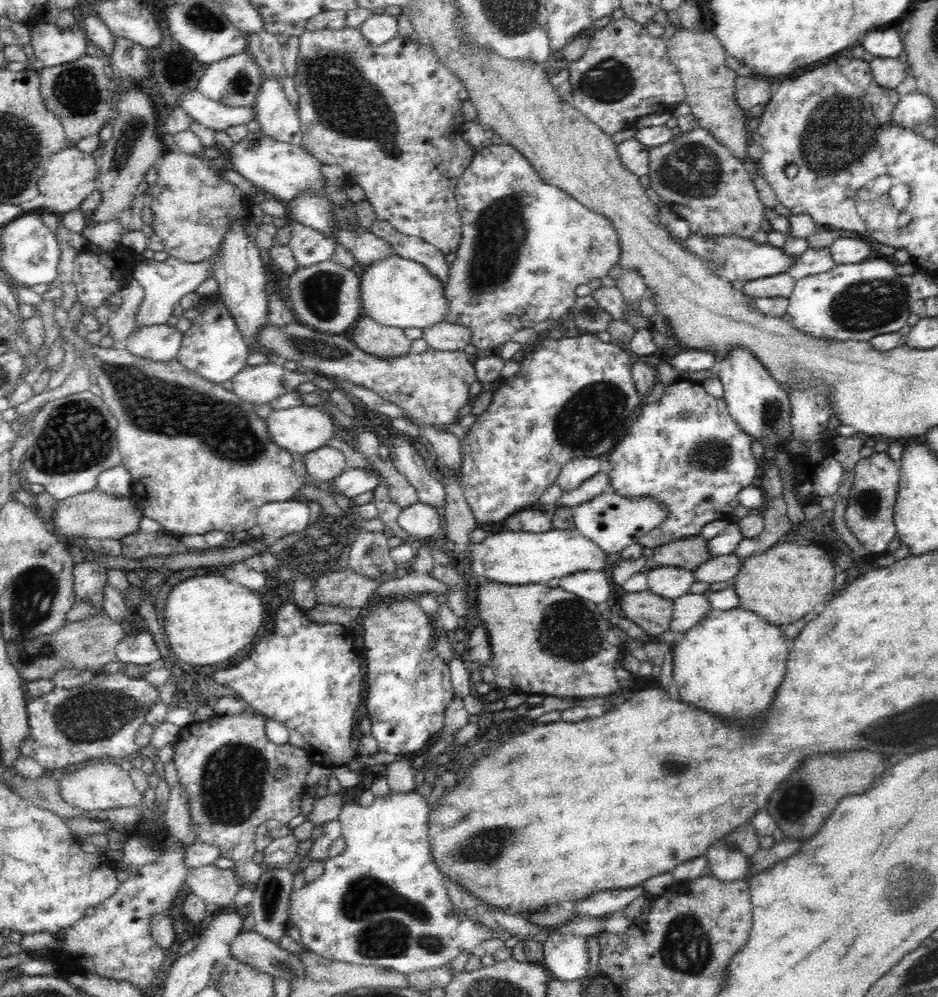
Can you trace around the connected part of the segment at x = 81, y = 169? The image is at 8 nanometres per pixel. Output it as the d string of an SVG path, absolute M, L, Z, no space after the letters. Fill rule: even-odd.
M70 146L53 154L38 186L38 190L45 198L43 210L57 216L76 210L80 203L96 190L98 173L98 161L92 157L92 153L82 152L76 146Z

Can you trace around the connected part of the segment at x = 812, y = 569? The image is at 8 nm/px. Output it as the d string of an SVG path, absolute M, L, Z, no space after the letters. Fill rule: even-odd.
M779 540L772 548L762 554L747 556L739 566L735 578L732 580L739 596L739 606L757 614L770 624L782 626L792 624L804 617L807 612L812 612L818 604L826 604L831 598L834 589L834 574L838 570L834 561L818 545L796 541Z

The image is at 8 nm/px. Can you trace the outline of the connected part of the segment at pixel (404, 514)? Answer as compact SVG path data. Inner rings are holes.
M418 501L402 509L398 525L414 539L428 538L440 530L442 520L434 506Z

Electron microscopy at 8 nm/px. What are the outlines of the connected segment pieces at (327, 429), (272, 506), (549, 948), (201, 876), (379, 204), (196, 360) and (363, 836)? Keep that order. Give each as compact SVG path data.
M301 406L291 407L287 410L273 411L266 418L268 435L278 447L290 453L306 455L318 448L327 446L328 441L335 436L334 420L330 416L331 408L328 406Z
M302 498L264 504L257 515L257 526L272 540L290 533L302 533L313 519L310 503Z
M558 931L543 942L543 965L556 980L578 980L591 974L585 936L574 936Z
M214 864L190 869L185 884L190 888L190 892L204 903L214 904L219 910L232 904L242 886L232 870L221 870Z
M342 28L341 30L314 30L305 31L300 37L298 62L296 66L296 91L299 95L299 109L297 114L301 122L302 142L300 146L309 150L322 164L336 164L340 166L347 179L358 184L364 190L364 198L372 205L376 220L385 220L392 228L406 236L421 238L422 241L435 246L445 255L457 252L462 235L462 221L455 199L455 188L458 180L472 162L474 150L461 136L458 125L454 123L454 116L460 110L465 100L469 100L464 83L450 72L430 49L422 44L419 37L394 36L390 42L381 46L374 46L364 39L359 29Z
M217 292L211 297L202 298L199 307L200 314L192 320L191 327L183 334L177 359L186 370L200 374L206 381L214 384L230 381L247 365L248 344L226 305L217 298Z
M416 790L378 796L370 806L348 804L343 800L337 819L342 825L345 850L325 862L324 873L318 880L308 882L290 896L288 923L298 927L304 946L328 960L381 966L408 975L418 970L440 968L452 962L460 952L471 954L484 940L499 938L508 942L510 936L515 936L505 929L483 928L456 909L445 887L445 875L431 854L428 816L427 796L416 793Z

